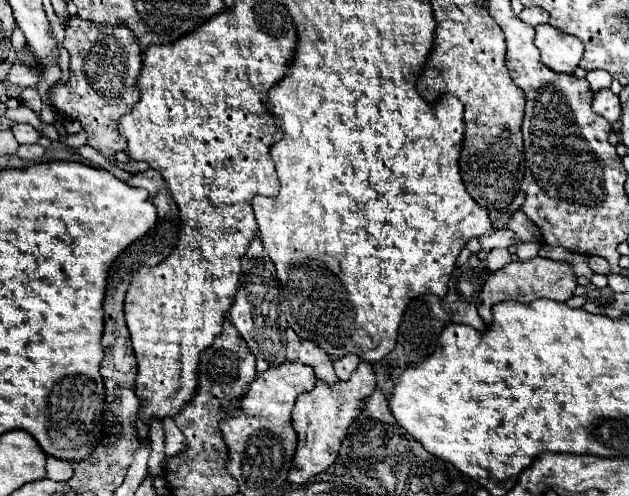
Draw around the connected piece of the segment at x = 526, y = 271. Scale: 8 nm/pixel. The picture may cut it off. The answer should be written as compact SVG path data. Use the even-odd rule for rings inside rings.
M534 257L530 261L516 259L486 279L486 283L478 295L476 307L478 307L478 315L484 319L484 323L490 325L492 323L492 307L502 303L502 301L532 303L536 299L546 297L546 299L554 299L554 301L564 303L572 297L574 289L576 289L576 275L566 263L558 263L558 261L544 259L544 257Z

